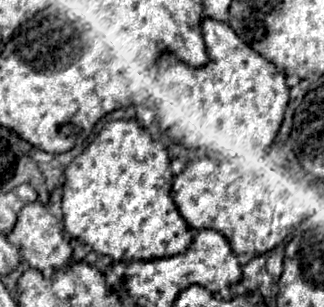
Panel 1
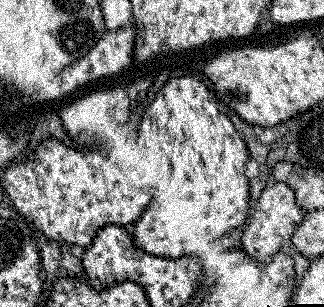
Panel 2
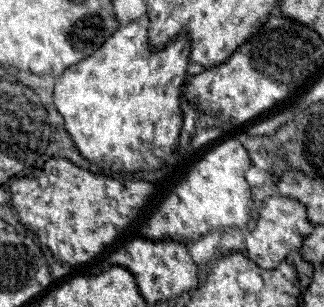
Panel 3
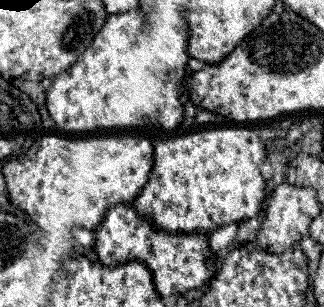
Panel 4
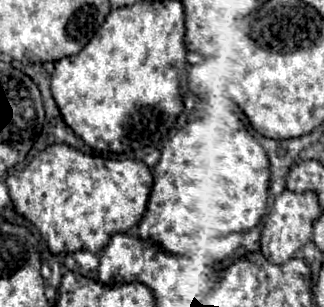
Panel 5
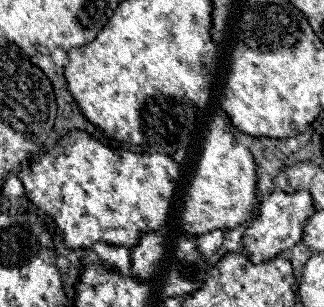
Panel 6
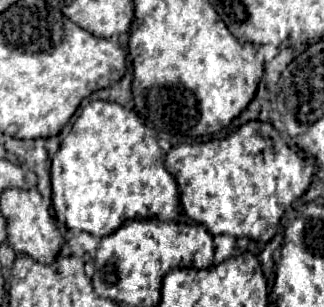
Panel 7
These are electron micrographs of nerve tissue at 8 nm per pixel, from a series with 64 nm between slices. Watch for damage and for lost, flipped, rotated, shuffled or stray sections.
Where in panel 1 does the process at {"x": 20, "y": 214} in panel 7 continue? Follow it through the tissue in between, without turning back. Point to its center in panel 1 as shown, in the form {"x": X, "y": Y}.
{"x": 37, "y": 235}

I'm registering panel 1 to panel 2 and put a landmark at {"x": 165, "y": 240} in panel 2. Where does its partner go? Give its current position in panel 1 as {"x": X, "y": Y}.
{"x": 156, "y": 239}

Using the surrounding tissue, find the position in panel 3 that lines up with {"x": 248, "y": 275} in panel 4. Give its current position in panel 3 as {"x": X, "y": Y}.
{"x": 240, "y": 286}

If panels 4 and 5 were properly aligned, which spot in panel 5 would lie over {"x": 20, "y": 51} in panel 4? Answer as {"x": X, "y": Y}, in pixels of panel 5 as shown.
{"x": 20, "y": 36}

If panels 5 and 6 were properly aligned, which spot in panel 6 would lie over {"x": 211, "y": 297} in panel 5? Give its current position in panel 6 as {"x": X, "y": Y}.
{"x": 191, "y": 299}

